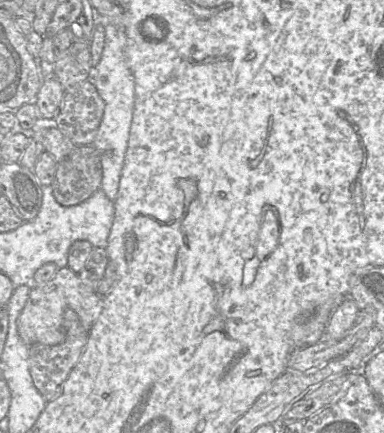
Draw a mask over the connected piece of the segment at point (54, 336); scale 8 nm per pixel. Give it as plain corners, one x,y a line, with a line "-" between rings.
68,266
60,268
54,276
42,284
30,284
27,302
17,319
17,329
22,341
29,347
34,344
57,345
65,341
63,327
66,309
74,310
84,330
90,331
102,310
102,297
87,287
78,274

